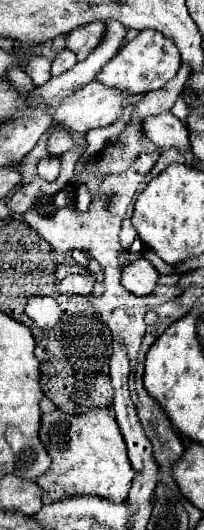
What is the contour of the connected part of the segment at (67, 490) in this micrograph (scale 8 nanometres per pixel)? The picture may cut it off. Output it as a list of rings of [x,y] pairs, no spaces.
[[[93,408],[83,416],[69,416],[63,410],[43,414],[39,438],[53,460],[51,470],[37,480],[37,484],[45,490],[45,504],[83,494],[101,496],[111,502],[127,500],[137,474],[127,458],[127,446],[119,424],[111,418],[107,408]]]

